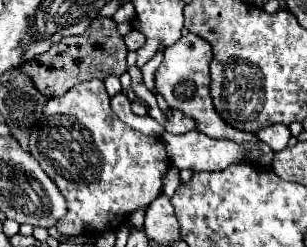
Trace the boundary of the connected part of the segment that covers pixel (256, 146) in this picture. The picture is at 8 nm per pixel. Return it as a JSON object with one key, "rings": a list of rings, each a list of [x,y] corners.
{"rings":[[[192,130],[192,132],[186,132],[186,134],[170,134],[170,132],[164,132],[162,134],[162,142],[166,144],[166,152],[168,152],[168,158],[174,166],[178,166],[180,170],[182,168],[190,168],[192,172],[214,172],[214,170],[224,170],[228,168],[230,164],[234,162],[252,162],[252,164],[258,164],[258,166],[272,166],[272,160],[274,160],[274,152],[268,144],[256,140],[256,142],[246,142],[246,144],[238,144],[238,142],[232,142],[232,140],[214,140],[198,130]]]}

